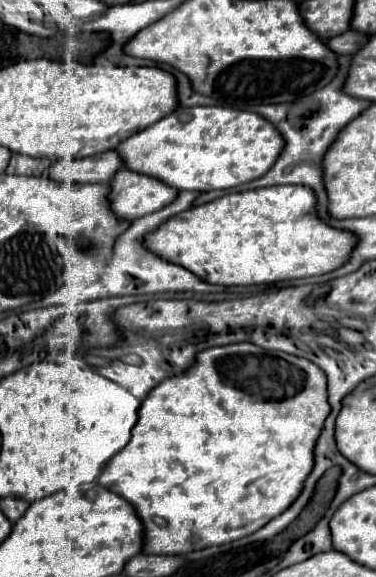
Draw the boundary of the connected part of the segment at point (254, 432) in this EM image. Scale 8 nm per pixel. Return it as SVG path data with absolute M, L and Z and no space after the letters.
M254 343L210 347L202 351L202 355L198 355L196 363L188 371L162 381L158 387L154 387L154 391L148 393L148 397L140 405L140 417L138 423L134 425L130 443L122 451L118 451L114 459L110 459L110 463L100 473L98 483L122 495L128 503L134 505L138 517L144 523L144 553L186 555L196 549L224 545L262 529L270 519L274 519L274 515L280 515L282 511L286 511L286 507L290 507L290 503L294 503L294 499L298 499L298 491L302 491L302 483L306 481L306 475L310 475L310 471L314 469L314 443L324 427L328 413L330 413L330 405L326 397L326 375L312 361L282 351L268 353L266 349Z

